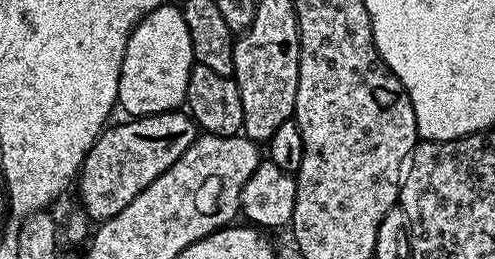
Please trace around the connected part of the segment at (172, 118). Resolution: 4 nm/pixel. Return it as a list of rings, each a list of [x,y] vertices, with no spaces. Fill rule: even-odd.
[[[167,110],[164,114],[151,114],[145,118],[132,118],[124,120],[121,126],[109,125],[96,139],[96,143],[90,148],[90,152],[84,157],[78,175],[78,186],[80,182],[80,202],[83,213],[89,219],[103,220],[118,216],[130,200],[134,200],[146,189],[151,182],[158,180],[162,172],[166,172],[181,158],[194,144],[198,137],[198,127],[187,113]]]

